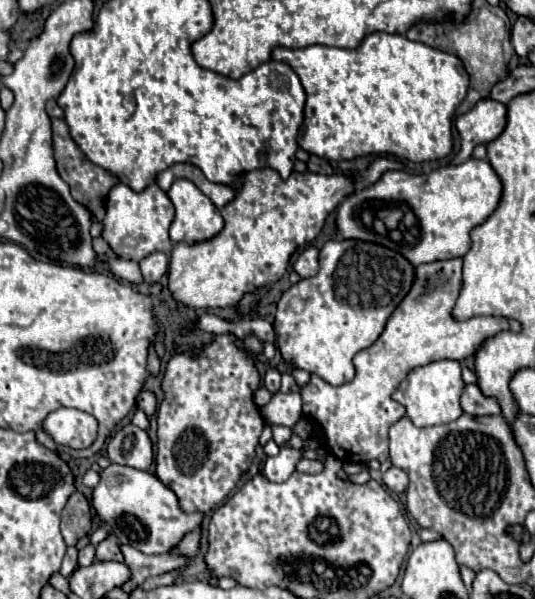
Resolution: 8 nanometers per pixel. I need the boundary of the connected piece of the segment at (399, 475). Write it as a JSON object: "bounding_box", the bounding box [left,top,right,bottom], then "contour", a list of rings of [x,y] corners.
{"bounding_box":[384,466,408,494],"contour":[[[392,466],[392,468],[384,474],[384,484],[386,484],[392,492],[400,494],[400,492],[404,492],[404,490],[408,488],[408,476],[406,476],[404,470]]]}

